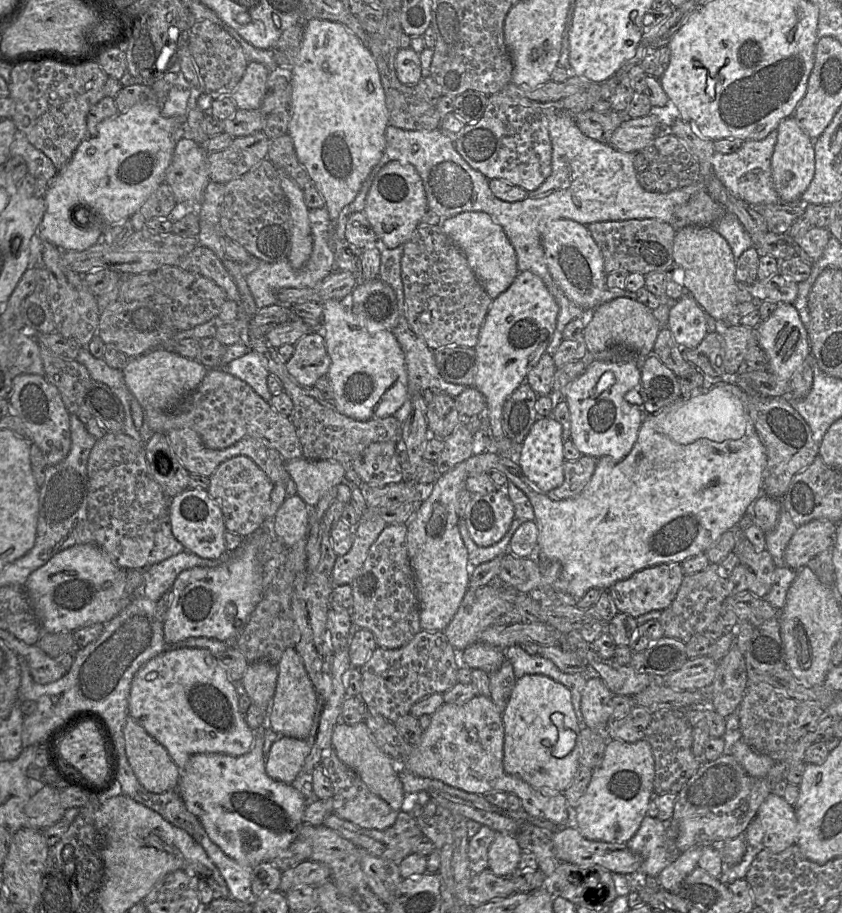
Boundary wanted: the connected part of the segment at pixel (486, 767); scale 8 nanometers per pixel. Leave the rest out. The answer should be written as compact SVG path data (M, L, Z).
M476 695L460 704L444 703L432 715L431 723L423 731L420 743L413 747L399 769L423 778L439 780L468 793L514 793L521 800L521 809L529 816L548 820L556 825L565 825L569 818L569 806L562 792L532 787L521 778L504 771L505 729L502 714L487 696Z

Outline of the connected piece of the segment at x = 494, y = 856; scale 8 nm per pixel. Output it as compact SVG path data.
M496 832L488 851L488 868L496 876L509 877L518 869L521 853L515 835Z

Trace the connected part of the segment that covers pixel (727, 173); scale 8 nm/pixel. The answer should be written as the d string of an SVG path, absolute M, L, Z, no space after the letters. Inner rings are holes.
M776 129L762 140L744 140L736 152L723 154L716 151L712 157L713 169L719 180L733 195L750 205L781 202L771 177L771 160L777 136Z

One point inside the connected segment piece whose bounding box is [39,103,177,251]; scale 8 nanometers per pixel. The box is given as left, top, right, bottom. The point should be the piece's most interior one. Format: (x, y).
(112, 174)

